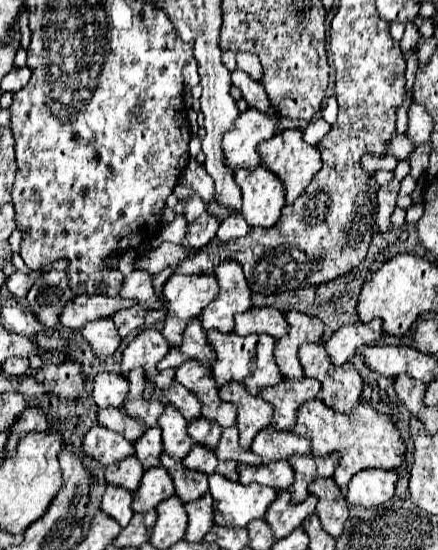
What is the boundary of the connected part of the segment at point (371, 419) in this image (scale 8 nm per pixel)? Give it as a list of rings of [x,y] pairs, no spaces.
[[[321,399],[307,401],[297,411],[297,423],[293,433],[299,437],[311,439],[311,453],[313,457],[327,457],[331,453],[339,453],[339,465],[333,473],[333,481],[345,493],[347,483],[351,477],[363,469],[387,469],[395,471],[405,459],[405,443],[399,437],[395,423],[389,417],[377,413],[371,405],[361,403],[349,413],[337,413],[329,409]]]

